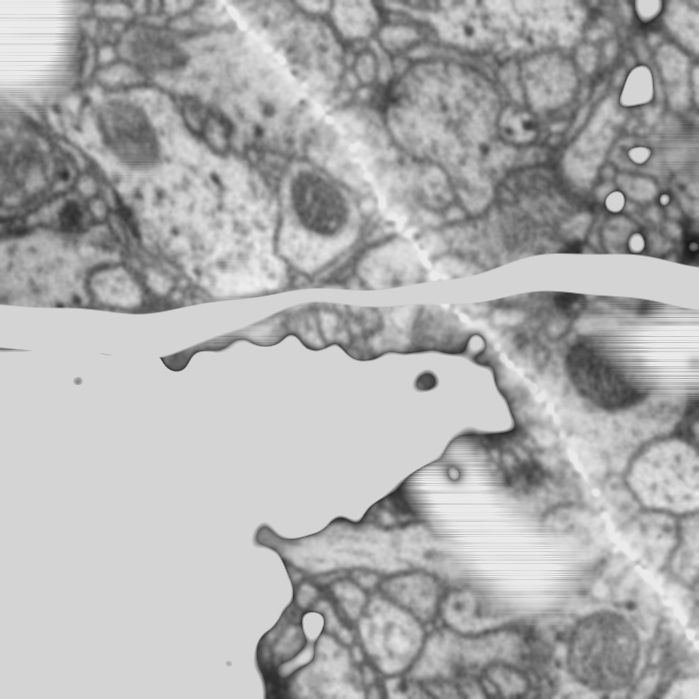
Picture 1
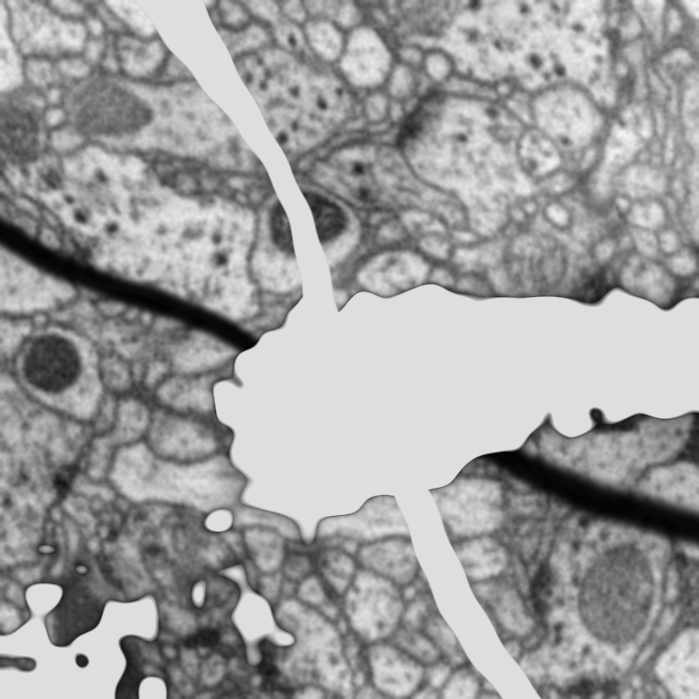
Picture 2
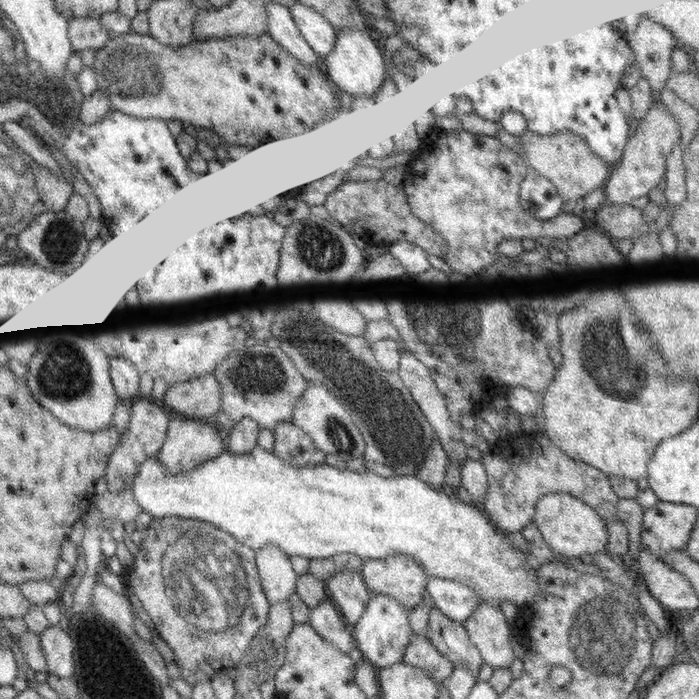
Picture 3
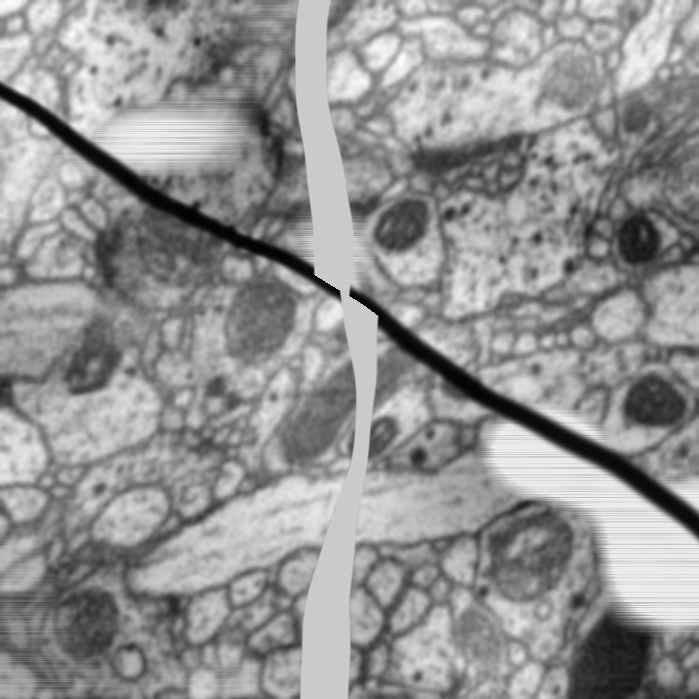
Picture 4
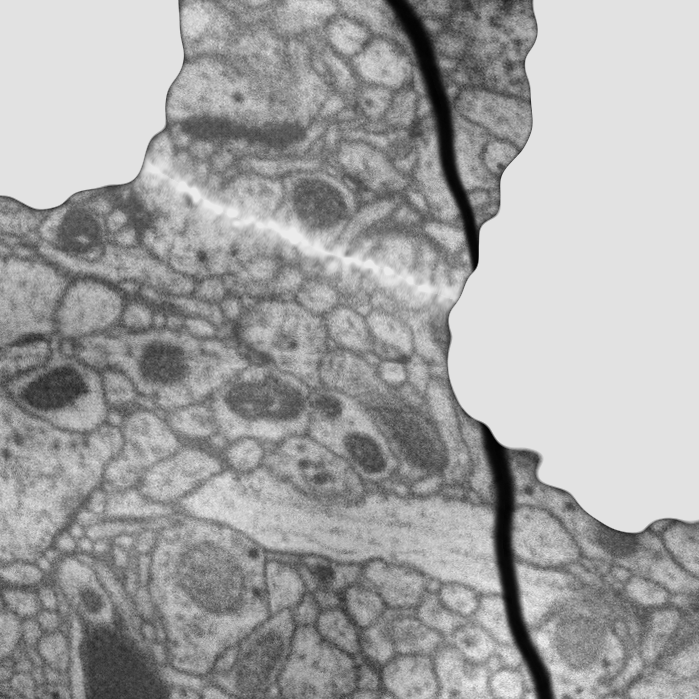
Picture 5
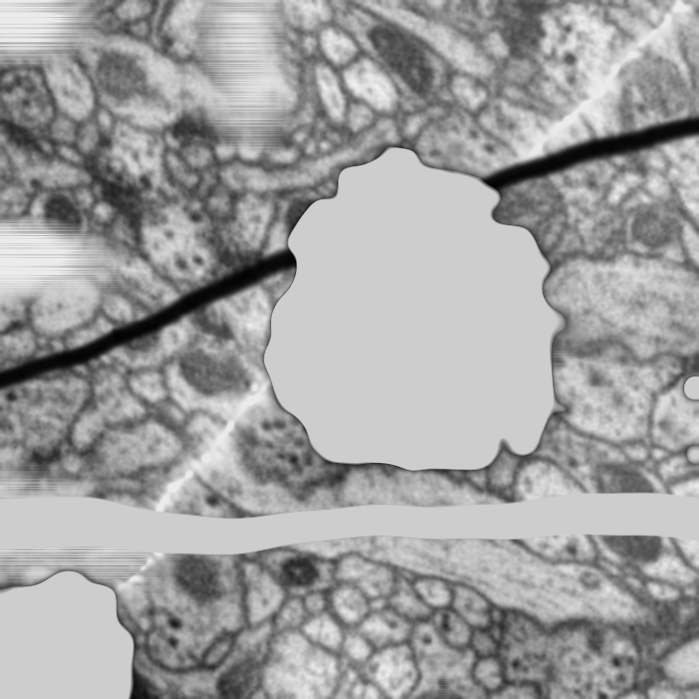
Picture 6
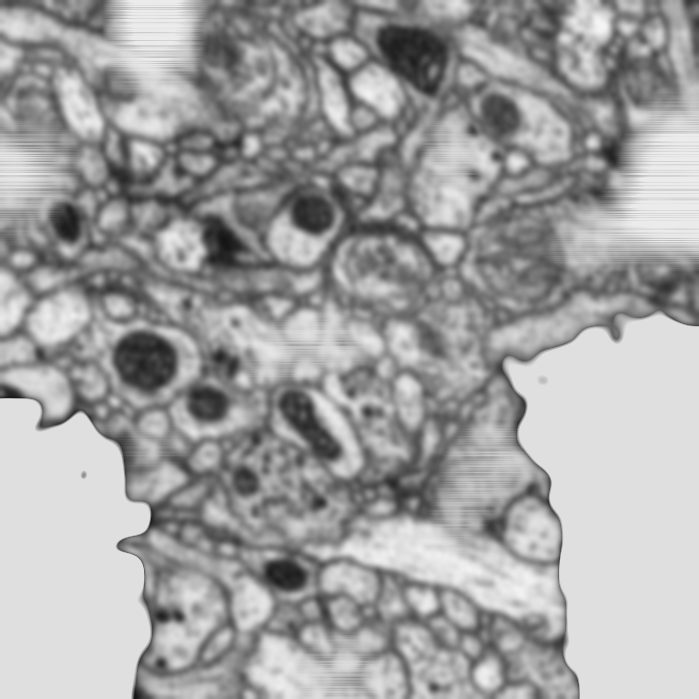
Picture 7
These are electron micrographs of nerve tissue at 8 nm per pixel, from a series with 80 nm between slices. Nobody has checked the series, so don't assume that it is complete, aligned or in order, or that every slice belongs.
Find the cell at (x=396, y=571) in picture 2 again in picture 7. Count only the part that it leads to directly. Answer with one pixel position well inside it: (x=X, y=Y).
(x=363, y=586)

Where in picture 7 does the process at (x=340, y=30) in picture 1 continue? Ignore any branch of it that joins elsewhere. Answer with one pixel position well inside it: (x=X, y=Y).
(x=375, y=85)

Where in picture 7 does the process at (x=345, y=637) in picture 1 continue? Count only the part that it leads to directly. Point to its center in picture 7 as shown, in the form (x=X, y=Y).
(x=315, y=636)

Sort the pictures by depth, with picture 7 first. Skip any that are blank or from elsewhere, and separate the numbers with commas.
7, 6, 5, 4, 3, 2, 1

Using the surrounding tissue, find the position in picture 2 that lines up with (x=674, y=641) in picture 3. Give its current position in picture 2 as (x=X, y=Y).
(x=685, y=601)

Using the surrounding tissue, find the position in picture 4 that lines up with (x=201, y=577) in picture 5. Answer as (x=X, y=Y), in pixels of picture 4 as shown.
(x=541, y=559)

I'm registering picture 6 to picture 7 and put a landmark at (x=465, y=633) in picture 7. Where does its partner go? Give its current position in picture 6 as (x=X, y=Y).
(x=470, y=624)

